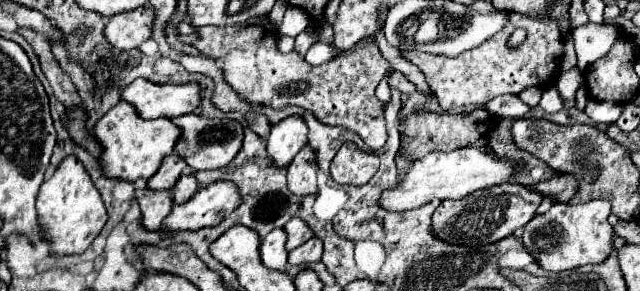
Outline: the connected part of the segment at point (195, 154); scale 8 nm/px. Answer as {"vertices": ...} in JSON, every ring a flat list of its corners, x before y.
{"vertices":[[185,114,171,118,173,124,181,128,179,142,175,144,175,152,187,162,191,170,213,170,213,168,223,168,235,154,241,150,241,140,243,140,243,128,239,122,233,120,211,120,211,118,201,118,197,114]]}

